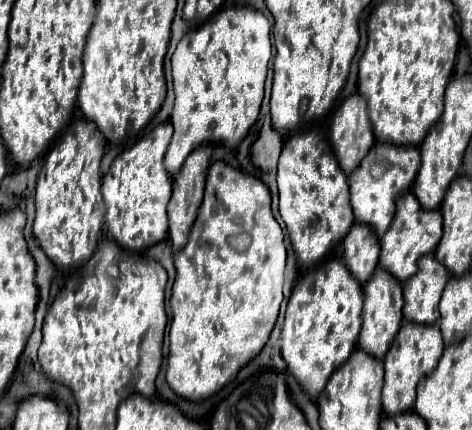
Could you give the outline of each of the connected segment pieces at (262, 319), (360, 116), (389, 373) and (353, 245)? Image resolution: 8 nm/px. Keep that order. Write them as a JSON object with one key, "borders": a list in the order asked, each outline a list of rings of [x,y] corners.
{"borders":[[[[215,162],[209,168],[203,204],[189,242],[175,254],[177,278],[171,294],[173,320],[169,328],[171,346],[167,366],[167,384],[173,392],[185,400],[201,402],[225,388],[239,370],[263,350],[283,300],[285,260],[283,230],[271,214],[269,188],[261,180],[235,170],[225,162]]],[[[361,94],[349,96],[331,118],[331,146],[345,174],[351,174],[375,144],[367,118],[367,100]]],[[[403,322],[399,334],[395,336],[393,346],[385,356],[385,384],[383,384],[383,412],[385,414],[401,414],[401,410],[411,410],[415,402],[417,382],[429,376],[443,354],[443,338],[437,326],[421,326]]],[[[353,224],[343,240],[343,260],[361,284],[365,284],[379,266],[379,240],[365,224]]]]}

